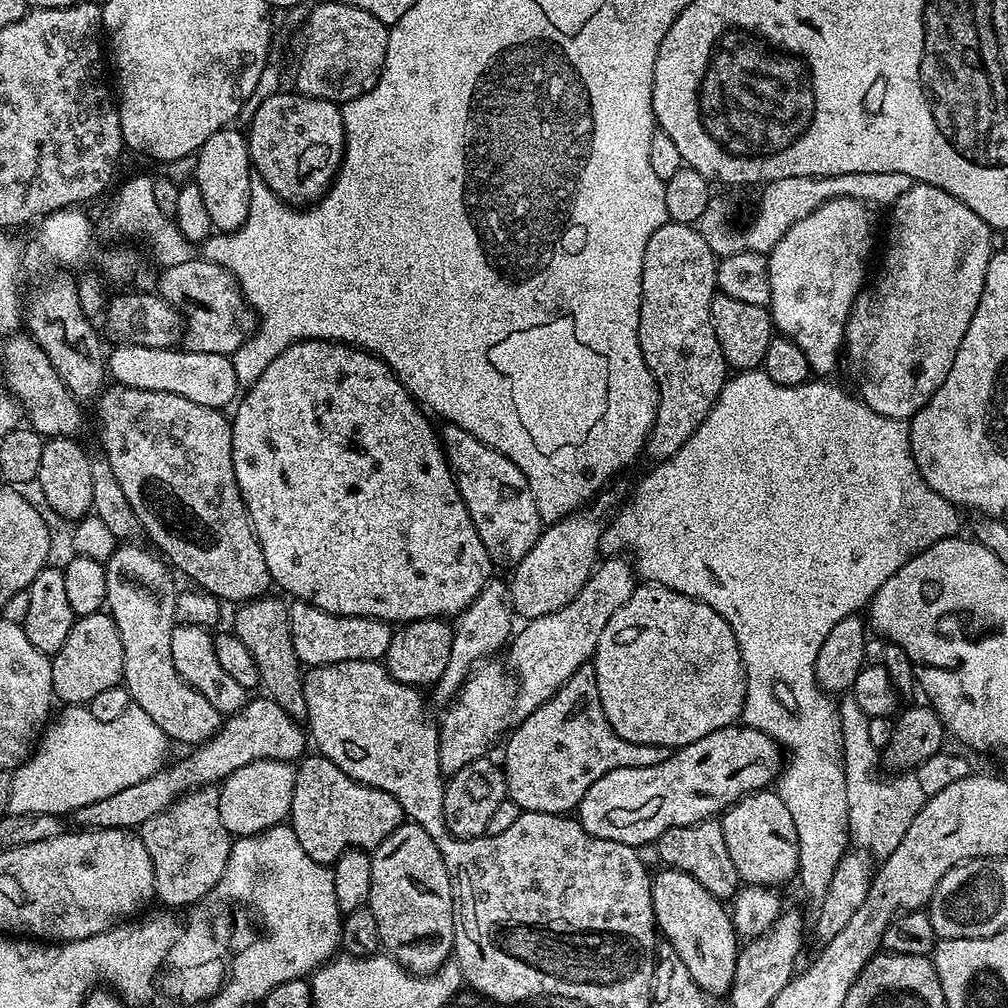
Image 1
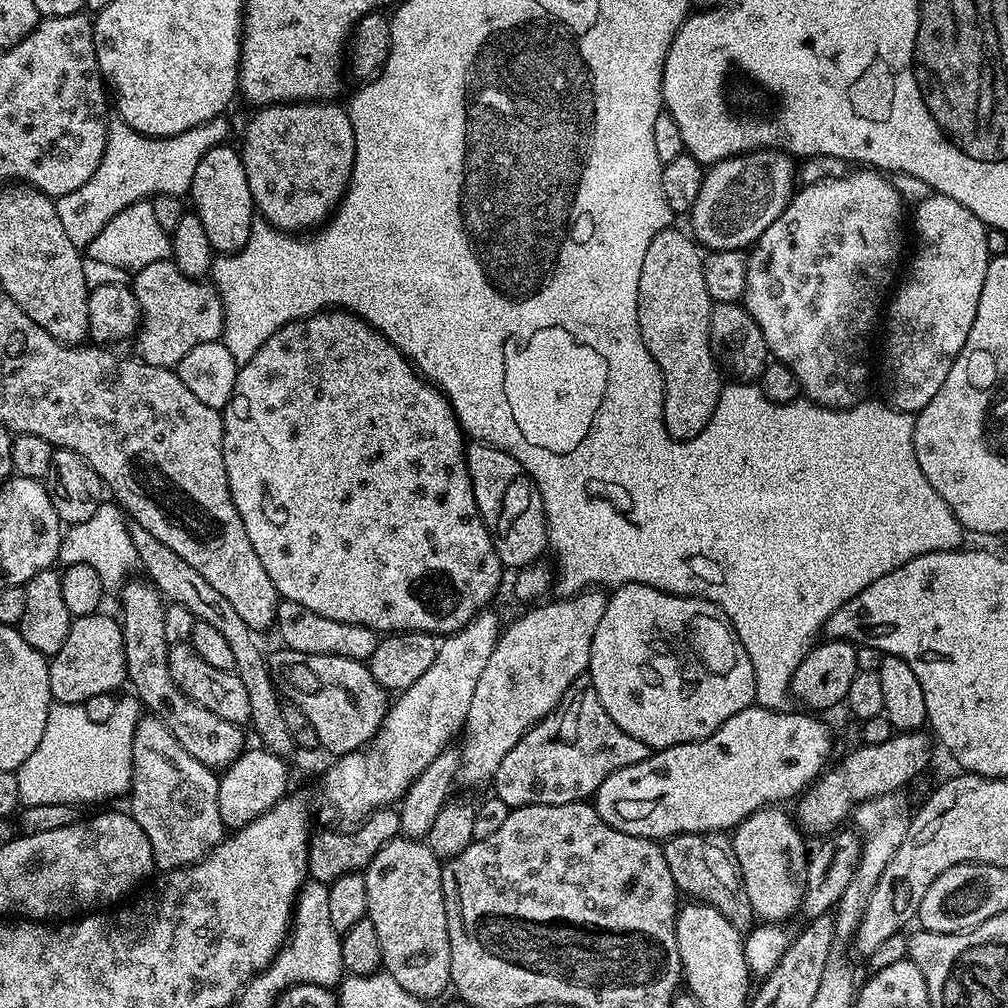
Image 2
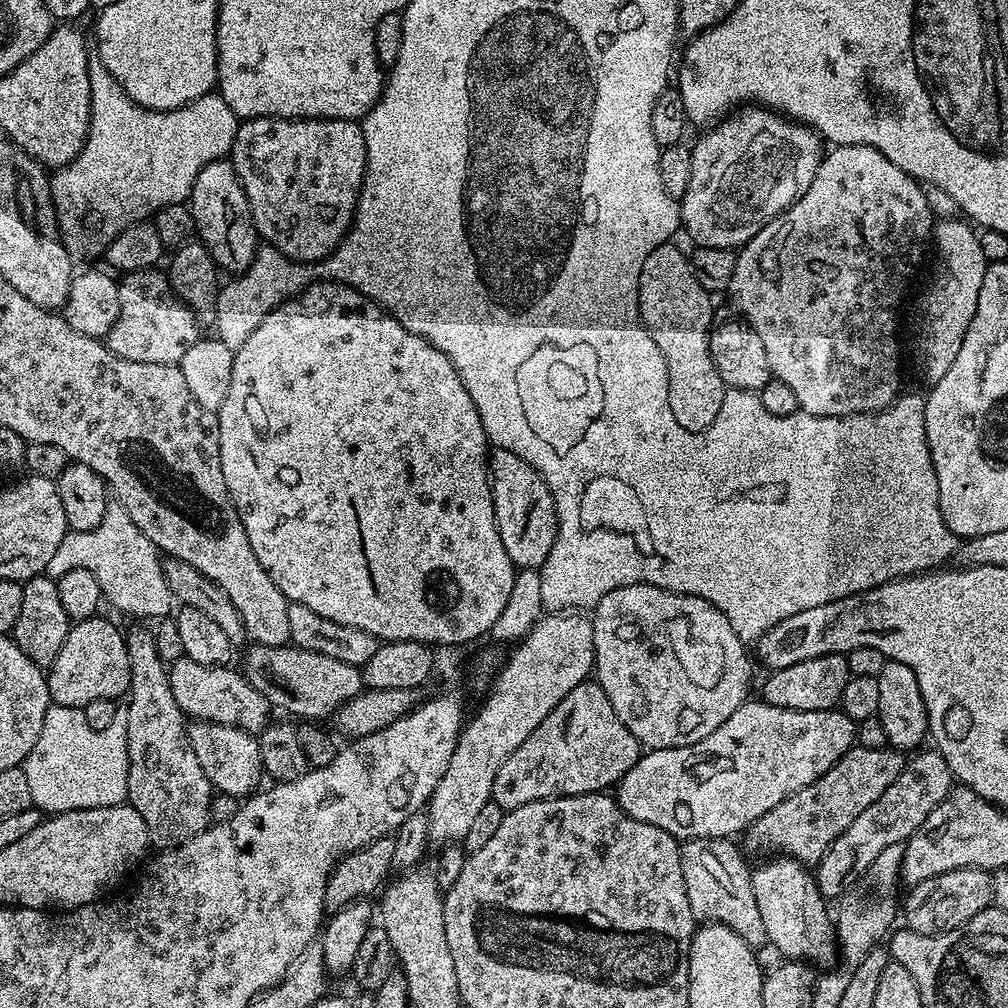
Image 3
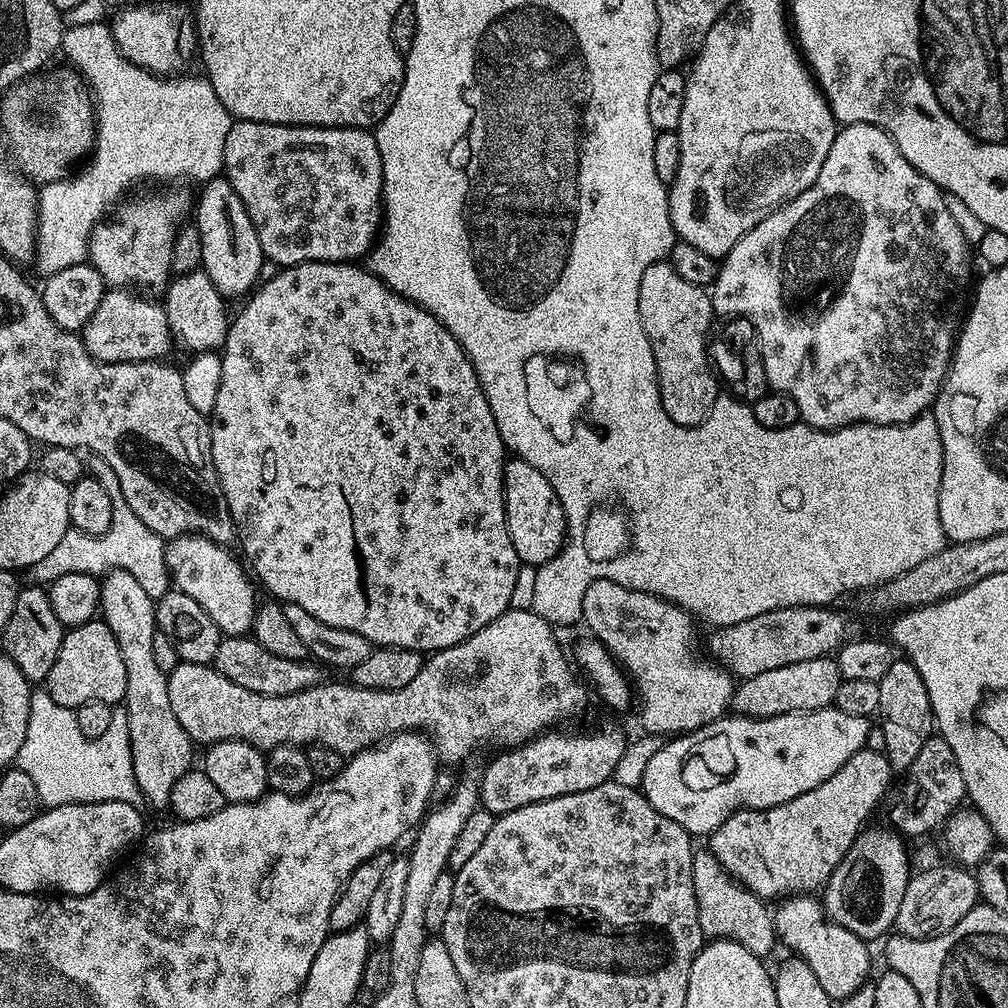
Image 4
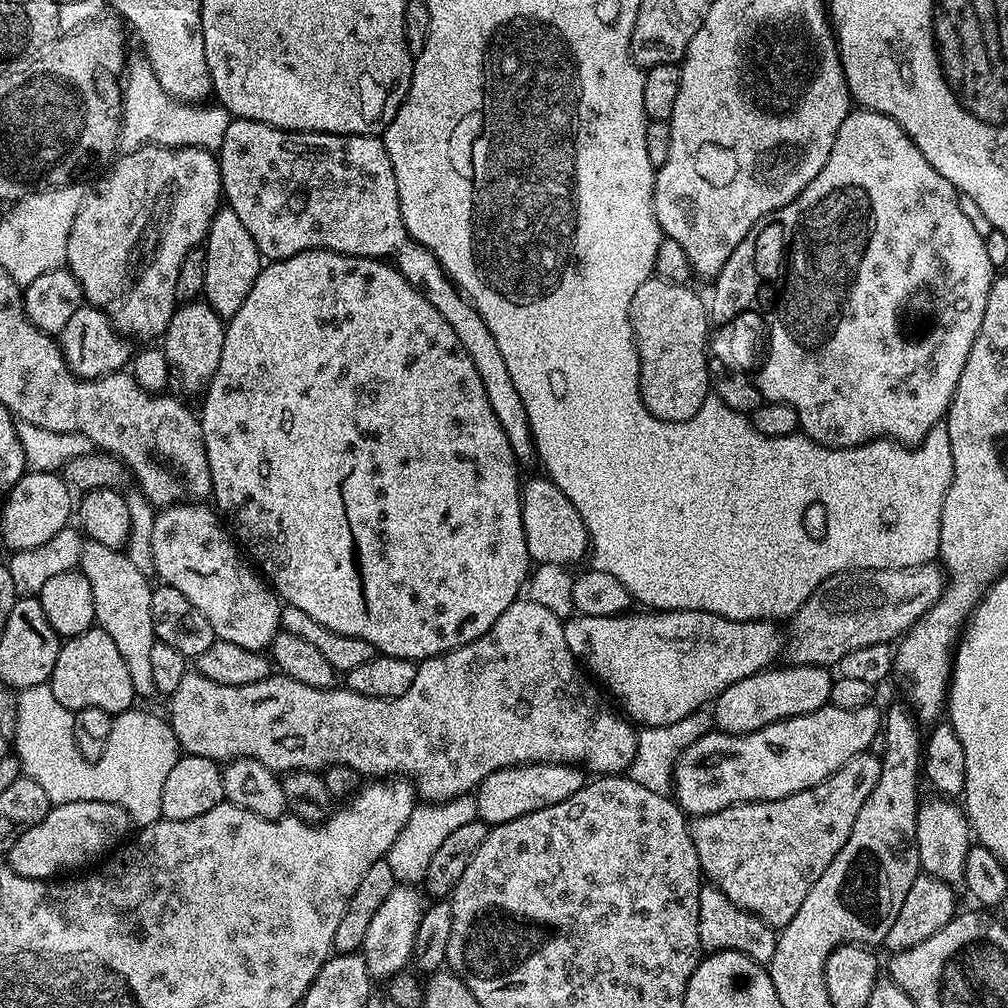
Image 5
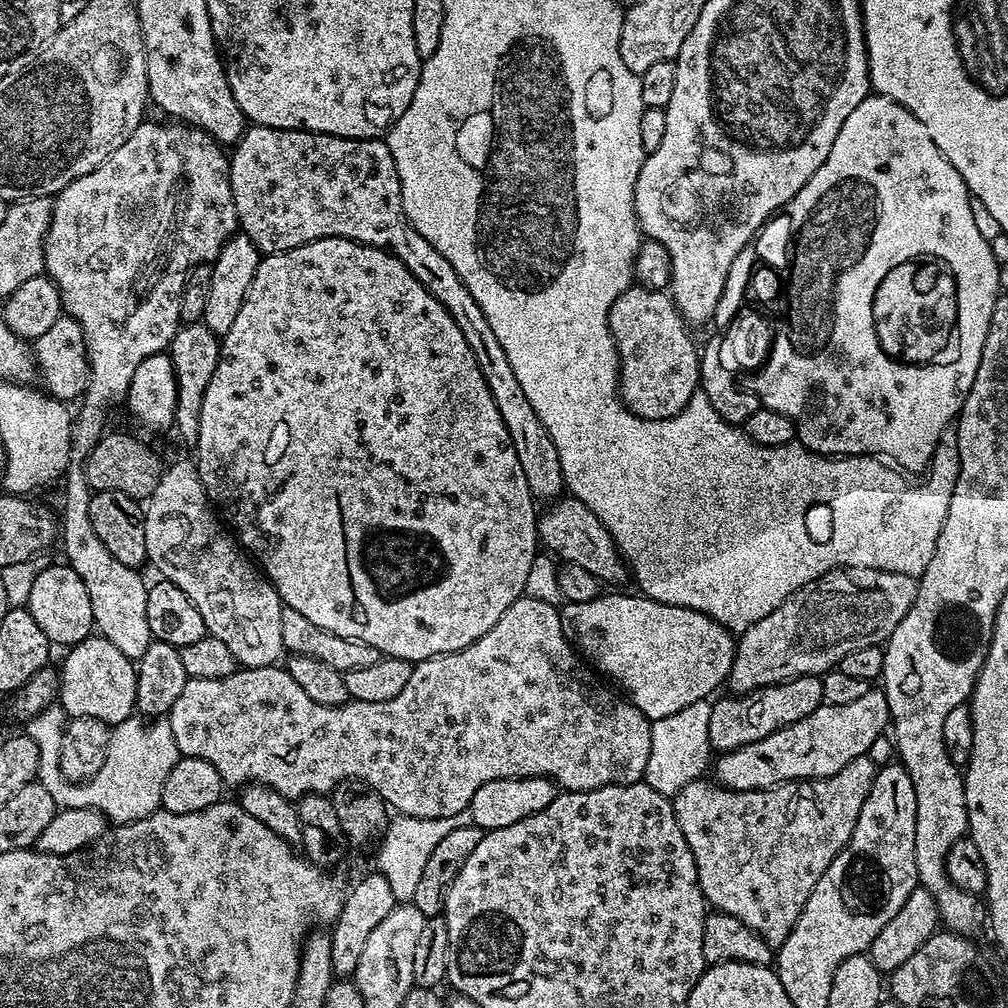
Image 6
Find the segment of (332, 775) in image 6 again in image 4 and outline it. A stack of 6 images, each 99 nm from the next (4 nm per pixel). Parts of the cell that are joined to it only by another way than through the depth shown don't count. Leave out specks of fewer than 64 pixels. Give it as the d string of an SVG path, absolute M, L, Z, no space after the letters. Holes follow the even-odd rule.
M509 607L507 612L494 618L494 622L478 630L469 640L431 653L425 659L422 670L418 670L418 675L402 690L379 692L359 688L351 682L321 682L304 692L267 696L254 690L245 690L235 682L230 682L230 678L222 678L222 674L218 674L218 670L209 665L181 662L174 671L168 673L170 710L174 710L178 722L182 722L182 730L186 730L191 740L200 746L217 744L223 740L245 740L261 750L277 748L283 744L321 744L351 758L357 752L387 740L389 736L423 730L430 737L441 765L460 764L483 744L501 744L499 747L504 750L514 748L517 744L533 740L541 732L563 725L560 723L564 719L572 720L575 716L582 715L588 704L588 696L590 697L589 689L574 671L569 657L568 660L564 657L564 652L552 633L555 632L553 625L527 607L516 607Z

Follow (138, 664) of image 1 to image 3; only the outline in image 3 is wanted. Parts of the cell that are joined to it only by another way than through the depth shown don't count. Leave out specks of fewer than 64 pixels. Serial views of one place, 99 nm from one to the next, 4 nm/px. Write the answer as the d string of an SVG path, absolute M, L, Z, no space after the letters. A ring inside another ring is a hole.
M192 720L188 724L188 737L190 746L194 746L194 755L198 758L198 766L202 766L202 774L206 774L206 778L220 796L247 798L261 787L260 779L263 781L266 773L262 766L260 741L253 733L234 726L222 726L218 722Z

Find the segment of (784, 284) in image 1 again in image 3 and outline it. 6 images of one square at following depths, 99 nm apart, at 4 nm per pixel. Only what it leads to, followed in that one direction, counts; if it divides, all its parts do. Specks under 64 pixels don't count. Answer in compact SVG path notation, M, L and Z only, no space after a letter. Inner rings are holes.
M842 144L833 147L831 151L829 156L827 153L821 159L818 174L814 178L814 182L810 182L806 194L797 196L796 201L788 207L792 211L790 218L794 222L794 228L790 228L788 244L792 244L792 248L796 252L802 252L802 248L804 248L804 254L798 256L798 260L794 262L794 272L792 272L796 278L796 270L800 270L798 272L800 278L796 278L794 284L790 282L784 288L784 292L762 290L758 276L752 274L752 266L746 264L746 256L737 251L734 278L730 278L726 296L727 299L732 299L733 306L741 312L737 313L756 331L758 338L762 338L762 346L766 346L766 359L770 362L773 377L786 382L786 386L790 386L790 390L794 390L800 411L815 416L853 416L863 412L881 411L895 404L901 395L900 340L896 337L896 331L900 328L900 303L903 302L904 295L908 292L908 283L915 278L916 271L919 270L920 263L924 260L924 247L927 244L929 247L930 241L933 239L934 217L930 206L927 205L923 187L898 166L894 166L894 162L890 162L890 158L886 158L886 154L865 144Z

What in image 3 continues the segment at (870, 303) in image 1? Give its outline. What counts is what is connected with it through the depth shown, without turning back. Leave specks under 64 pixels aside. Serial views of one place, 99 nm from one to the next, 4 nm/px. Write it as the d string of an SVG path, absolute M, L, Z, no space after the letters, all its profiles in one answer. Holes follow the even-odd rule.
M960 218L941 219L934 228L934 248L936 244L940 273L920 300L920 321L916 324L916 352L928 382L940 380L942 374L950 370L954 358L958 358L962 338L966 338L970 318L974 318L978 306L978 290L982 290L982 278L986 278L990 260L984 257L984 248L975 231L977 229L971 223Z

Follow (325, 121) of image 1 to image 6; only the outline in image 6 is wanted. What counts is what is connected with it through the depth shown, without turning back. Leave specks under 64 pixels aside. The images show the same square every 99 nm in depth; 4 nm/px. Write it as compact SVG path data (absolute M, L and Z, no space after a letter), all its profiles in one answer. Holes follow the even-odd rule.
M252 126L244 132L230 152L228 161L228 177L230 190L234 194L234 210L239 231L250 238L250 242L262 254L285 252L303 244L309 244L322 238L337 236L353 240L359 244L369 244L375 248L385 248L396 257L446 306L450 318L458 322L458 330L462 330L462 338L466 338L466 346L474 350L474 358L478 358L478 366L490 392L494 394L494 404L502 414L502 422L506 422L506 430L510 434L510 442L514 442L514 451L518 454L518 463L526 474L526 486L530 486L533 496L540 502L552 502L565 491L566 485L562 474L562 462L558 462L558 449L554 446L554 438L546 434L546 426L542 426L542 418L534 414L534 406L526 399L518 377L506 359L506 350L490 330L490 322L486 322L486 314L482 306L470 294L470 290L458 278L454 266L406 218L406 210L402 206L402 186L398 178L398 166L394 166L394 154L390 154L390 146L383 139L351 140L341 136L331 136L321 132L301 132L300 129L261 128Z

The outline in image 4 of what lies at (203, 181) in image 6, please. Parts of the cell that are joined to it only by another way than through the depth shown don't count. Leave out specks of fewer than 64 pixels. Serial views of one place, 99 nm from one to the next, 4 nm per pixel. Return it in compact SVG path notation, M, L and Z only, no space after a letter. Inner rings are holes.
M156 192L153 196L130 200L119 205L120 220L105 219L92 231L88 260L98 270L105 285L129 290L153 288L157 294L163 293L173 275L172 251L176 231L185 219L184 211L187 208L189 211L190 200L188 204L188 196L184 192ZM114 569L100 580L99 615L110 626L110 634L114 634L118 650L122 650L122 662L126 662L126 694L122 706L128 711L136 785L143 803L167 809L175 783L193 767L194 742L182 730L182 722L178 722L174 710L170 710L168 673L158 670L154 658L154 634L158 630L154 600L132 574Z

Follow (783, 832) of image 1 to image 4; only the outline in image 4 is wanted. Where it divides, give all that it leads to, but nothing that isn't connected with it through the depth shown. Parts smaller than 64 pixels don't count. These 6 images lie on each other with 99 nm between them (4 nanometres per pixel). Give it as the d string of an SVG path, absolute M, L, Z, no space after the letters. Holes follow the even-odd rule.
M810 894L785 897L775 907L773 916L781 945L806 961L821 983L822 990L834 1002L849 997L869 979L871 947L860 936L829 920L823 903L817 897Z

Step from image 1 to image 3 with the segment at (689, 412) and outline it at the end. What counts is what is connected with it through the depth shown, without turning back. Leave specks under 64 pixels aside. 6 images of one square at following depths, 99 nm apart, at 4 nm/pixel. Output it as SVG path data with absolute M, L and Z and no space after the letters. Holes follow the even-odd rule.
M669 242L658 246L646 262L642 262L638 278L640 320L658 350L662 350L668 371L668 405L674 410L674 422L678 422L682 430L707 432L718 420L726 391L708 349L708 333L714 327L713 297L698 286L689 253L674 245Z

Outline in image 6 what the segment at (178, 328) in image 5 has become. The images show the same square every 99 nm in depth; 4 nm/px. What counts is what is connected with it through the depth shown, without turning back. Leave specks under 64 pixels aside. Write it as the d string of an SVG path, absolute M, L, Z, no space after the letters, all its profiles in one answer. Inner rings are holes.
M202 322L198 324L181 323L180 329L174 334L167 355L173 362L174 378L177 379L177 404L174 410L174 431L180 435L180 440L188 446L195 445L198 438L198 426L202 418L202 398L206 394L206 386L210 386L210 378L214 378L214 366L218 366L220 357L221 337L216 336Z

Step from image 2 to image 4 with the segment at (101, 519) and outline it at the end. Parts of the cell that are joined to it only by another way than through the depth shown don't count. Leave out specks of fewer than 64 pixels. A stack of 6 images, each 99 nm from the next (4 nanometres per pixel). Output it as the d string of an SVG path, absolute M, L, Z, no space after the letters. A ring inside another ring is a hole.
M91 455L88 460L89 475L101 483L109 494L111 505L114 506L110 529L102 537L86 537L80 531L69 528L61 541L46 557L27 569L26 576L36 586L47 586L65 574L90 573L102 576L114 569L126 570L140 583L153 600L160 599L172 586L171 575L168 573L165 556L165 539L154 534L152 530L129 508L126 498L122 496L118 474L111 469L110 464L101 456Z

